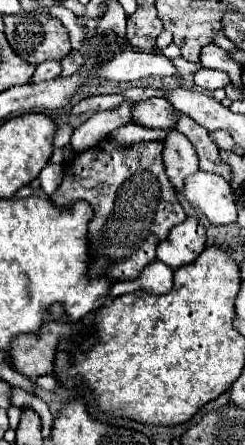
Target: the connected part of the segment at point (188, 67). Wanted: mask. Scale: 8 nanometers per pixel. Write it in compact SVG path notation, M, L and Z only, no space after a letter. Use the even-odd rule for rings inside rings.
M182 57L175 58L172 61L179 75L185 74L194 75L200 69L201 66L199 62L198 63L189 62Z

